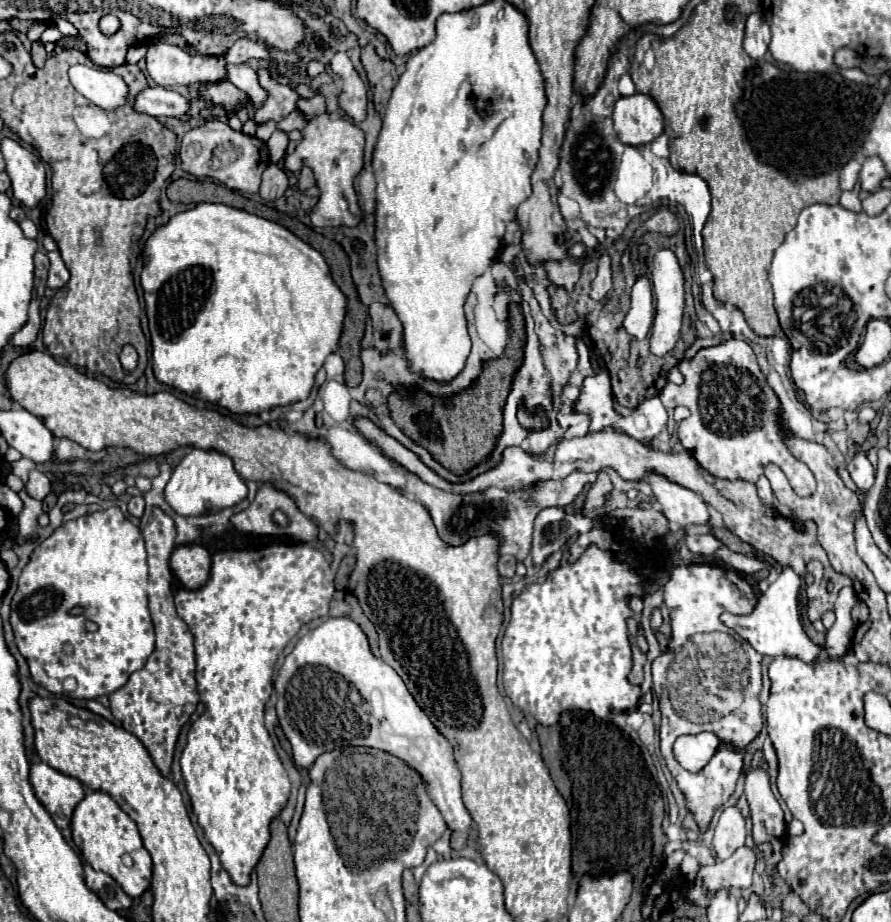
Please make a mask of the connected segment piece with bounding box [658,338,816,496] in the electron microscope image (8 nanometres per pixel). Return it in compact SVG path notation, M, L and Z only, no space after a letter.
M730 338L722 344L702 348L694 358L682 358L678 368L684 374L684 382L680 386L668 382L658 396L666 408L686 406L692 412L690 418L678 424L678 440L704 470L716 478L756 482L764 466L772 462L780 466L798 496L810 496L816 490L810 468L796 460L782 440L778 398L760 372L748 342Z

